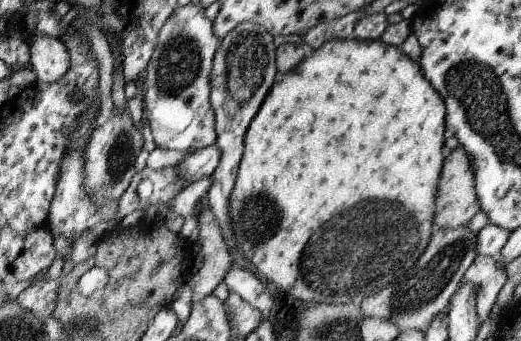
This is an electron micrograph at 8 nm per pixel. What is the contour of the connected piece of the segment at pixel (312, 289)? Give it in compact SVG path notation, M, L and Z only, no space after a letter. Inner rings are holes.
M353 37L326 41L311 56L285 73L280 82L274 82L255 117L248 125L243 155L238 167L235 185L229 198L229 227L233 232L231 242L244 254L248 263L265 282L272 282L284 292L302 302L347 303L361 302L368 295L376 294L390 284L390 274L400 276L410 270L422 256L430 235L434 232L437 188L444 168L444 99L422 74L420 66L408 58L400 47L390 46L381 38L367 41ZM358 230L368 230L358 238Z

